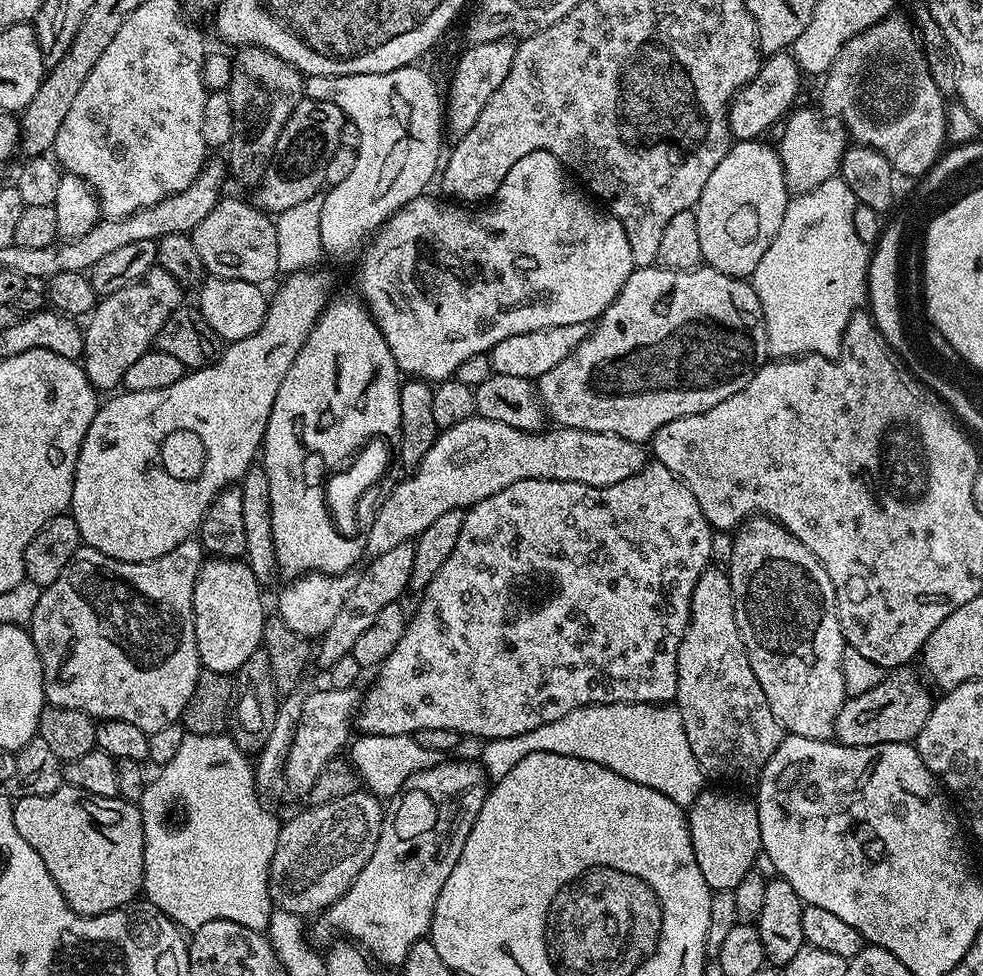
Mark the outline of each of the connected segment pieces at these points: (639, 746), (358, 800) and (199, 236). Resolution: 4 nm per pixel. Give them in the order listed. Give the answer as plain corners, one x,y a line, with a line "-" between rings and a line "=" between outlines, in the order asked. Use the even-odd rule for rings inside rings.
671,703
667,704
587,704
584,708
570,710
558,722
546,722
546,726
538,726
538,730
530,730
514,738
498,738
489,740
483,745
484,760
482,767
493,781
501,780
526,754
566,754
574,758
582,758
594,762
603,768
614,770
614,774
622,774
630,782
638,782
642,786
650,786
650,790
658,790
658,794
666,794
675,804
689,806
698,798
705,787
704,771
694,758
694,750
690,750
690,742
686,742
686,730
682,726
680,712
=
353,790
325,804
314,804
305,809
293,820
285,819
281,823
278,846
274,846
274,858
270,862
268,875
268,893
273,905
301,918
315,917
350,890
354,878
362,874
362,866
370,862
374,846
378,846
386,811
381,797
367,790
=
222,198
198,222
198,226
190,234
194,242
194,250
198,250
198,258
202,258
205,273
213,277
220,277
226,280
237,280
238,282
250,282
261,286
267,285
267,280
272,280
278,276
280,267
278,266
278,234
273,217
269,213
256,207
255,203
244,200
228,200

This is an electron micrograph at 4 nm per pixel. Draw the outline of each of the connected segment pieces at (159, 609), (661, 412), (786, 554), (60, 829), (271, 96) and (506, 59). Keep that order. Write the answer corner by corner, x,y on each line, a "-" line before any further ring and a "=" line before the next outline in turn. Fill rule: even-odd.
196,538
178,542
178,546
170,550
170,554
162,554
162,558
154,558
150,562
122,562
87,546
79,548
72,556
71,562
62,570
62,574
58,574
54,582
50,582
42,589
38,606
34,606
34,614
30,621
32,641
42,662
45,701
54,708
84,711
97,721
130,722
133,726
138,726
138,730
149,734
162,730
162,726
177,723
183,717
186,702
190,702
190,694
194,694
194,686
202,671
198,642
194,634
194,582
205,559
204,546
=
659,266
636,268
630,274
630,278
626,278
626,282
614,298
614,302
610,302
608,309
602,313
599,320
595,321
588,337
574,351
566,354
566,358
562,358
562,362
558,362
558,366
554,366
554,370
546,370
546,374
540,376
538,395
547,419
549,421
556,420
552,422
561,428
577,428
583,432
614,434
618,438
626,438
630,442
643,445
645,442
651,441
652,435
662,426
666,426
666,422
674,422
678,418
690,414
702,414
706,410
718,406
718,402
730,398
730,394
738,394
738,390
742,390
742,386
746,386
746,382
750,382
750,378
754,378
756,370
766,363
769,356
762,302
747,279
722,274
707,266
690,270
670,270
=
757,514
745,520
739,528
735,529
732,541
734,550
730,554
730,562
726,565
726,571
730,578
730,590
734,598
734,618
738,622
740,637
748,651
748,661
754,670
754,678
758,678
758,686
762,686
762,694
766,694
766,702
770,702
770,710
774,710
774,718
778,718
785,733
815,740
832,740
836,731
838,710
842,710
846,699
844,690
846,645
842,626
838,622
834,586
830,582
830,574
826,574
822,562
818,562
818,558
814,558
814,554
810,554
810,550
806,550
806,546
802,546
802,542
798,542
798,538
794,538
794,534
790,534
777,520
772,520
769,516
=
61,786
54,794
21,795
12,806
18,834
38,850
54,886
80,916
127,908
144,886
144,827
135,803
=
244,46
239,49
236,61
232,64
232,73
228,76
226,91
230,106
234,106
234,134
229,142
226,155
226,168
240,184
256,186
264,179
264,171
272,160
282,126
294,114
294,110
305,99
305,77
290,62
270,54
265,48
=
511,39
494,40
492,42
482,42
465,47
465,52
461,54
460,61
456,64
456,69
452,72
452,81
446,88
446,132
452,138
459,138
470,134
474,122
478,122
478,114
494,98
494,90
502,86
506,74
510,74
510,66
514,62
516,44

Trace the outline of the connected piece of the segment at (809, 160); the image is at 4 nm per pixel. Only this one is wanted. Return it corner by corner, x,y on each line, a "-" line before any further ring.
797,107
783,121
784,133
780,136
780,144
778,143
786,186
789,193
797,196
822,186
822,182
837,175
840,170
840,159
844,157
846,151
846,143
844,144
846,133
843,124
829,122
815,107
799,108

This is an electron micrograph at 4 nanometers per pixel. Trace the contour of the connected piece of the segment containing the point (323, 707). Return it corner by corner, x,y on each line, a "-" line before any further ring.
327,686
321,692
312,692
303,697
304,705
282,773
282,788
292,796
307,797
308,791
318,778
333,763
340,751
347,749
354,732
354,717
362,699
356,688
334,690

